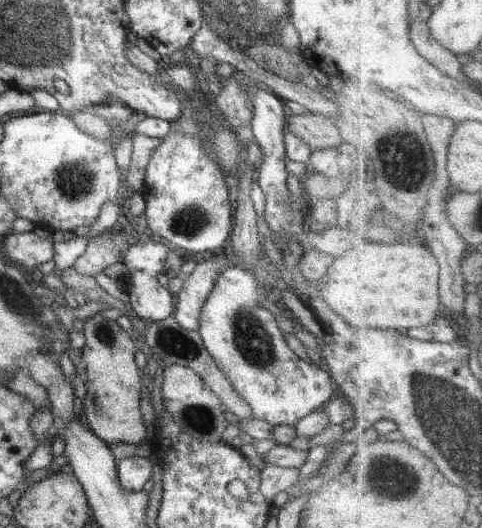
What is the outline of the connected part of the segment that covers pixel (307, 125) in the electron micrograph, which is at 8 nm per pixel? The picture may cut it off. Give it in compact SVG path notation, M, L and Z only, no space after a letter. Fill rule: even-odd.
M310 112L303 115L287 113L285 121L286 129L305 141L312 151L332 149L345 143L335 121L325 116Z

